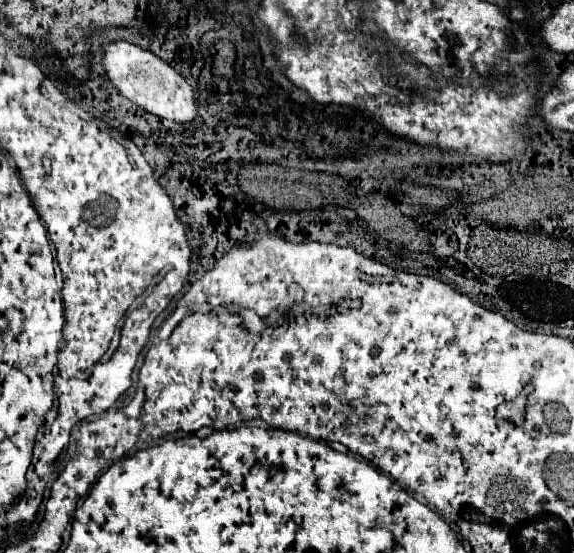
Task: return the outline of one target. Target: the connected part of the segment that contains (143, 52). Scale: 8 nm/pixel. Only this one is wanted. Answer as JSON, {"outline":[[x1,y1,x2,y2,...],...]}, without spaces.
{"outline":[[113,41,103,45,101,65,109,77,109,81,119,89,123,97,133,101,143,111,169,119,175,123,193,123,199,113,199,101,195,89,185,81,181,73,177,73,167,61,153,55,149,49,133,45,129,41]]}

